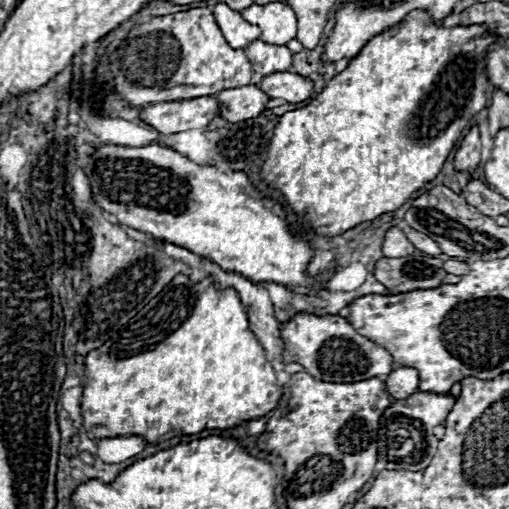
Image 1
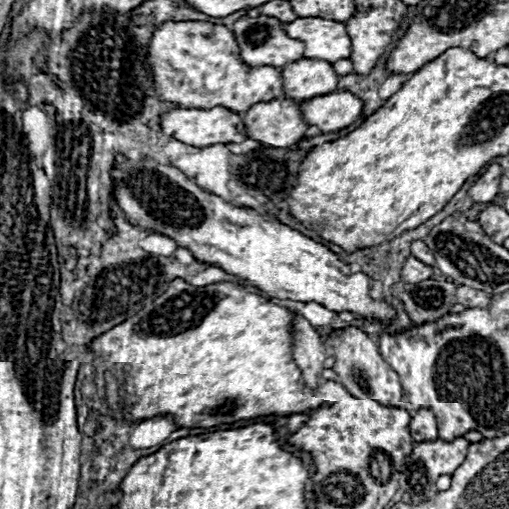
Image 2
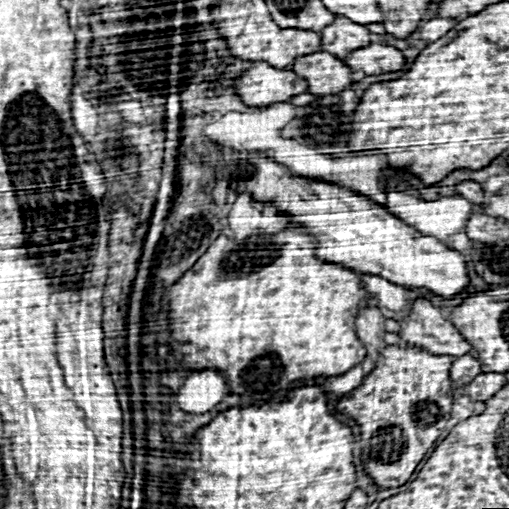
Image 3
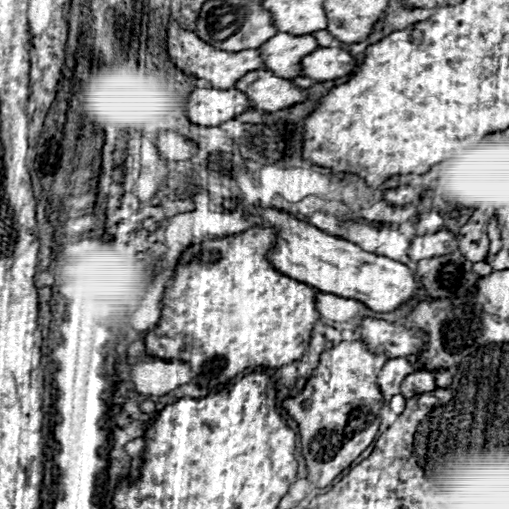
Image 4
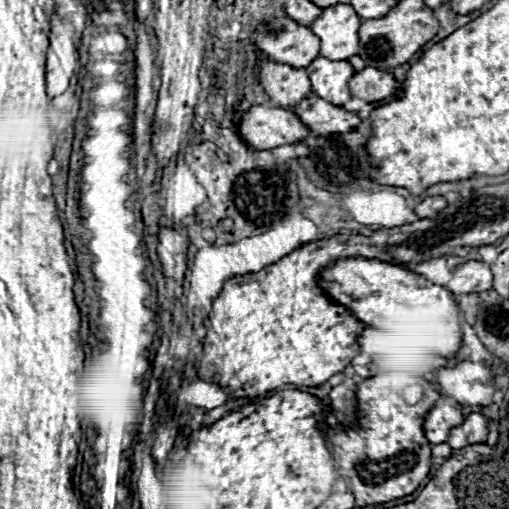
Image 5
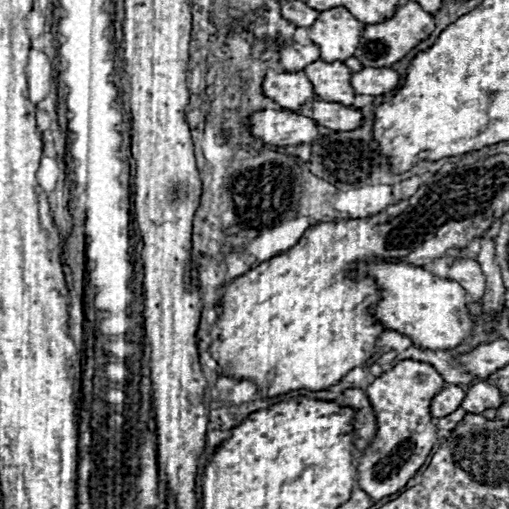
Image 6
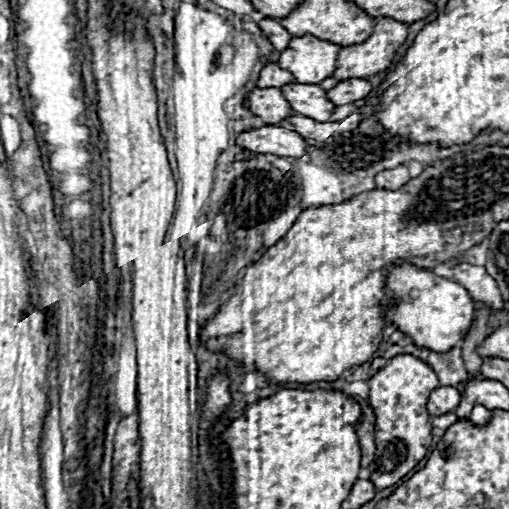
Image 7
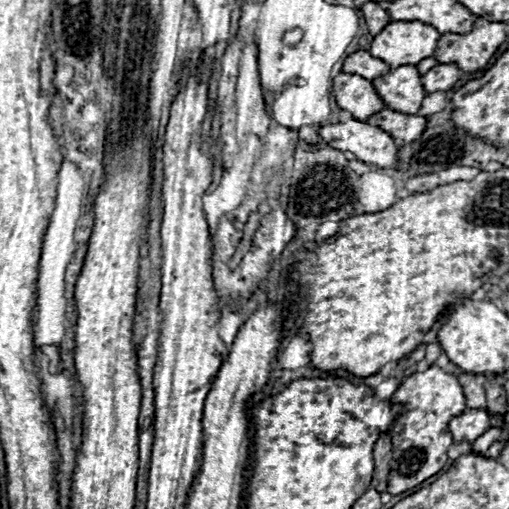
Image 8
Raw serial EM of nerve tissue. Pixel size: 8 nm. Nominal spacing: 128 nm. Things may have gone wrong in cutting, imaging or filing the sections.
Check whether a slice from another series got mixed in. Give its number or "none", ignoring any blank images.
none

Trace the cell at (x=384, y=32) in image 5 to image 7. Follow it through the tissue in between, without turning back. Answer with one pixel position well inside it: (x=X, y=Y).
(x=354, y=62)

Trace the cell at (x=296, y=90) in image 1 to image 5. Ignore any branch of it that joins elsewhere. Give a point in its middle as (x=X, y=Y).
(x=372, y=85)

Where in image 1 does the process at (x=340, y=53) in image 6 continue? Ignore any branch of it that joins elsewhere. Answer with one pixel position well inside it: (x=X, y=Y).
(x=278, y=23)

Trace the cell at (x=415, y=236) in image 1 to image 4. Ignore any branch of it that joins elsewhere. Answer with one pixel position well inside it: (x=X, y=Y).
(x=399, y=197)

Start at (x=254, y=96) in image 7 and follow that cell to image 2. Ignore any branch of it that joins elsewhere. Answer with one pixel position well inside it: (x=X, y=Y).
(x=193, y=63)

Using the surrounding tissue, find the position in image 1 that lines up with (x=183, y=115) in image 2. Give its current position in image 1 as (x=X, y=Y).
(x=183, y=104)

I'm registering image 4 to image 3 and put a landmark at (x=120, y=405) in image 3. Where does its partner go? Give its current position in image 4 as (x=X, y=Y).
(x=49, y=410)

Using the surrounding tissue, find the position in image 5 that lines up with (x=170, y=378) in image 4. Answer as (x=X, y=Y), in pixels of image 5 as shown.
(x=189, y=407)

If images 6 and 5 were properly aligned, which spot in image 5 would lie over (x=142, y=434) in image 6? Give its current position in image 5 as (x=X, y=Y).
(x=134, y=428)

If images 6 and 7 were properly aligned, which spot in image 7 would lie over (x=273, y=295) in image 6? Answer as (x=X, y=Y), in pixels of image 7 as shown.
(x=258, y=300)

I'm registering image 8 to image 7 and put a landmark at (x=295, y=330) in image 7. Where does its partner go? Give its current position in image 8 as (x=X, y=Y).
(x=324, y=323)

